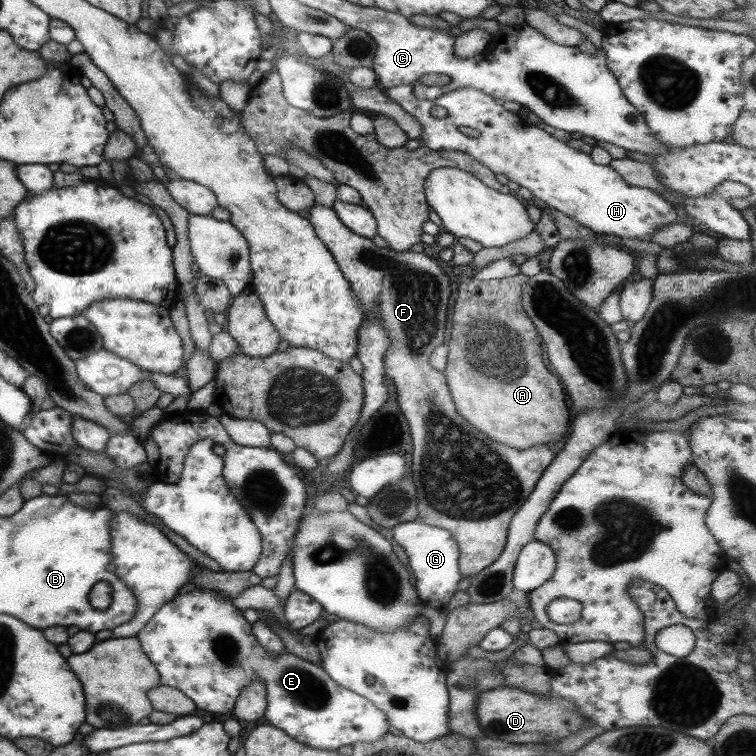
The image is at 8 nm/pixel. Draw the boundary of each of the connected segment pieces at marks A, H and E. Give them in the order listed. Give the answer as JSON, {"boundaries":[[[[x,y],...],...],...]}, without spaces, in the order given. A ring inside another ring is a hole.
{"boundaries":[[[[473,272],[463,276],[471,276],[471,278],[463,278],[463,282],[457,284],[459,290],[456,292],[455,308],[451,316],[453,322],[451,348],[448,344],[448,354],[443,369],[455,411],[459,417],[465,418],[487,438],[505,444],[509,448],[527,450],[537,444],[547,444],[551,448],[551,444],[563,440],[563,433],[569,424],[568,412],[565,407],[563,388],[558,377],[543,365],[541,339],[521,306],[521,286],[528,278],[523,274],[517,274],[508,278],[477,280]]],[[[401,85],[394,86],[393,88],[388,88],[385,90],[385,94],[393,100],[395,104],[398,104],[403,110],[407,111],[409,115],[413,116],[413,119],[417,120],[417,123],[421,125],[421,134],[418,139],[420,146],[425,146],[428,150],[431,151],[459,151],[462,154],[468,155],[472,160],[479,162],[482,166],[489,168],[490,172],[494,174],[502,174],[511,180],[511,182],[515,182],[519,186],[523,186],[529,189],[532,197],[538,198],[543,201],[547,205],[549,209],[557,210],[565,216],[571,218],[571,220],[577,221],[581,226],[589,228],[594,233],[598,233],[601,235],[605,234],[614,234],[615,236],[619,236],[620,238],[637,238],[638,240],[649,240],[649,235],[655,231],[655,229],[659,229],[661,225],[667,225],[669,223],[675,223],[676,214],[674,209],[670,206],[669,203],[665,202],[663,198],[659,197],[655,192],[649,190],[647,188],[639,188],[637,186],[631,186],[631,184],[627,184],[625,180],[621,179],[608,165],[597,165],[591,161],[591,158],[588,156],[588,151],[586,148],[582,150],[577,150],[573,148],[569,148],[565,142],[559,142],[559,140],[555,140],[553,136],[549,136],[547,132],[543,132],[541,128],[537,128],[533,125],[525,124],[525,121],[519,117],[516,113],[512,113],[507,111],[501,107],[501,105],[496,104],[494,102],[494,98],[491,96],[487,96],[487,94],[483,94],[481,90],[475,90],[475,88],[455,88],[455,90],[451,90],[451,92],[447,92],[447,94],[441,94],[441,96],[437,96],[437,98],[433,98],[433,100],[417,100],[415,96],[413,96],[413,90],[411,85]],[[431,106],[441,106],[441,108],[445,108],[447,111],[447,115],[442,118],[432,117],[429,114],[429,108]],[[459,127],[467,127],[473,130],[477,130],[479,132],[479,136],[477,138],[468,138],[464,136],[461,132],[459,132]]],[[[194,589],[190,593],[177,594],[167,601],[136,635],[141,651],[159,672],[159,682],[183,692],[199,710],[225,714],[232,710],[241,688],[253,680],[261,680],[265,686],[267,722],[301,744],[319,750],[337,750],[339,746],[355,742],[372,742],[388,732],[387,716],[375,708],[369,700],[337,686],[321,666],[287,653],[266,652],[252,636],[250,624],[245,621],[227,593],[211,589]]]]}

